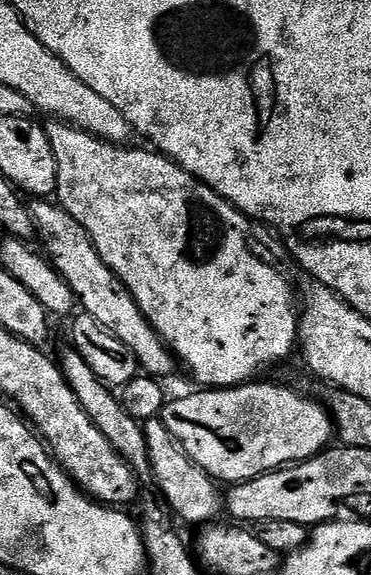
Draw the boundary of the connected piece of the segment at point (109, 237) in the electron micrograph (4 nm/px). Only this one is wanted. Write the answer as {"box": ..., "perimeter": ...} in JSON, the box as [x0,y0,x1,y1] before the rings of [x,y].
{"box":[45,121,300,389],"perimeter":[[[65,121],[51,122],[51,127],[45,128],[46,136],[50,139],[52,153],[56,157],[56,169],[58,170],[58,190],[56,199],[60,206],[71,215],[77,223],[86,230],[87,237],[92,245],[100,253],[100,257],[114,270],[114,276],[130,290],[130,295],[138,302],[138,308],[142,310],[159,339],[170,348],[176,356],[177,362],[182,363],[194,374],[194,379],[206,389],[221,389],[224,387],[237,387],[251,382],[261,373],[265,367],[273,363],[282,363],[290,354],[295,354],[299,346],[298,325],[300,322],[299,304],[294,304],[294,291],[290,283],[274,267],[261,263],[252,252],[246,248],[246,231],[248,220],[241,211],[234,208],[233,203],[223,201],[207,183],[199,183],[197,179],[184,170],[178,163],[167,159],[165,155],[154,149],[141,151],[131,145],[119,145],[107,143],[99,139],[97,135],[89,131],[81,131],[79,127],[72,127]]]}

